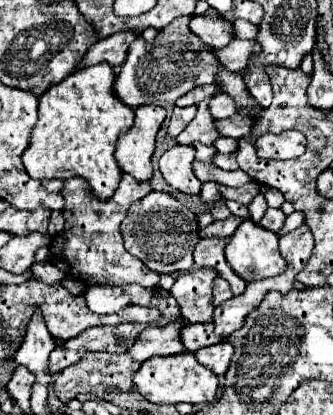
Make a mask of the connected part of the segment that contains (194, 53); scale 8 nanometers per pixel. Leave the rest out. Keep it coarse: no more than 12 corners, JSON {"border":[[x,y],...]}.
{"border":[[176,18],[138,36],[114,80],[136,110],[216,84],[222,64]]}

